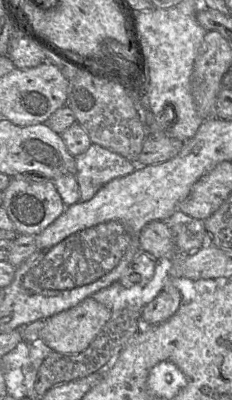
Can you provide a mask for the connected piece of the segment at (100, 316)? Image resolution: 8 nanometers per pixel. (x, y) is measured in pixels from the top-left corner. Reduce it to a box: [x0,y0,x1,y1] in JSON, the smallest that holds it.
[41,296,111,354]

